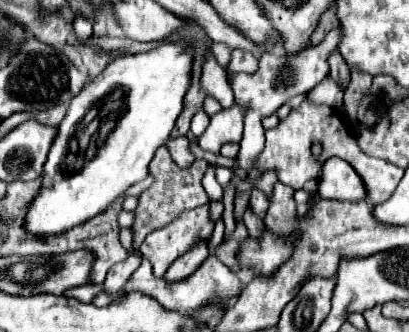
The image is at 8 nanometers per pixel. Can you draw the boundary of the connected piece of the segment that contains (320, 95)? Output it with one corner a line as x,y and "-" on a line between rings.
326,77
322,83
318,83
310,93
308,99
312,103
326,103
328,107
340,109
342,107
342,87
338,87
336,81

